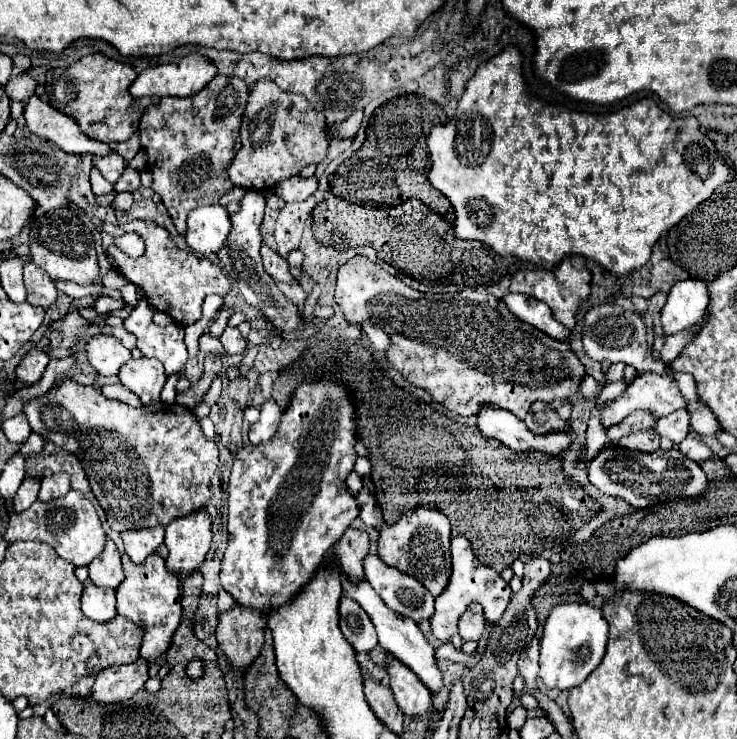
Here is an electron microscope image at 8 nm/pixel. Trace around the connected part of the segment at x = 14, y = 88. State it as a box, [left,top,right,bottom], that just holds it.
[6,74,36,102]

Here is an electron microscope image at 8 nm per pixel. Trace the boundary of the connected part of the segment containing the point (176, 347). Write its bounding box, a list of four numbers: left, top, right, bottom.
[124,300,188,376]

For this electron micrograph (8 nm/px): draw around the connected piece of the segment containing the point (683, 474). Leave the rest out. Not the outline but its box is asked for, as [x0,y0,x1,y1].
[588,446,706,508]

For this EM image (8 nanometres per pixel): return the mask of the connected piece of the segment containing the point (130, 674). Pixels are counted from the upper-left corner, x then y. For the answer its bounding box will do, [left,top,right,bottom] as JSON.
[90,658,148,704]

